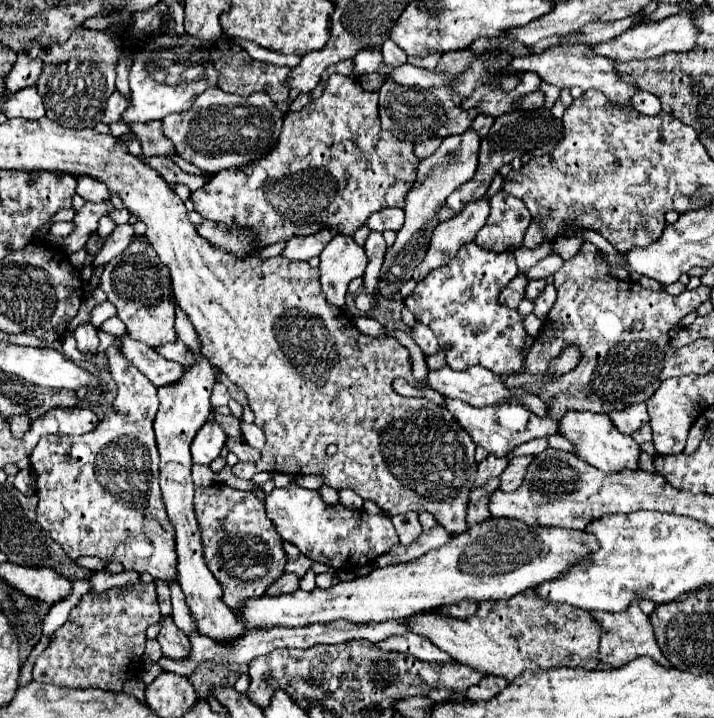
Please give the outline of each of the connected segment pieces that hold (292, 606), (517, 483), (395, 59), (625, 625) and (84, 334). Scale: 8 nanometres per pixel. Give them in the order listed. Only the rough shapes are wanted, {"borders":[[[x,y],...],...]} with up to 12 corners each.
{"borders":[[[488,518],[406,564],[234,610],[244,630],[506,600],[598,548]],[[516,456],[502,472],[500,490],[522,486],[526,468],[534,456]],[[384,42],[384,60],[404,64],[408,56],[392,42]],[[590,612],[600,624],[602,664],[620,668],[638,656],[662,666],[648,616],[626,612]],[[90,322],[74,330],[78,348],[94,354],[98,350],[98,328]]]}

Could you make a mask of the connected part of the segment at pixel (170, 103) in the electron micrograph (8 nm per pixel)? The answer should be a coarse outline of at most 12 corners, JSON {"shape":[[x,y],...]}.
{"shape":[[154,36],[130,68],[126,124],[162,120],[216,86],[198,38]]}

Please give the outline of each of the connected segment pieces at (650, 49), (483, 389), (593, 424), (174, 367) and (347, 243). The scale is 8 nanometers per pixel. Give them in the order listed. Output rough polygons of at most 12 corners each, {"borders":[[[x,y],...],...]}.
{"borders":[[[688,12],[642,20],[620,36],[588,46],[616,62],[694,48]],[[470,366],[432,370],[422,382],[470,406],[516,400],[536,416],[550,406],[524,388],[508,388],[500,376]],[[566,412],[558,434],[602,472],[638,468],[640,448],[606,414]],[[120,336],[122,354],[156,388],[180,380],[182,364]],[[334,236],[320,256],[322,292],[346,314],[346,288],[364,274],[364,246]]]}

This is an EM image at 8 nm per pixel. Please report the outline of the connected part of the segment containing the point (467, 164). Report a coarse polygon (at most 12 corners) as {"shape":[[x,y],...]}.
{"shape":[[474,130],[446,136],[418,164],[406,224],[380,270],[380,296],[400,292],[430,244],[434,208],[478,164]]}

